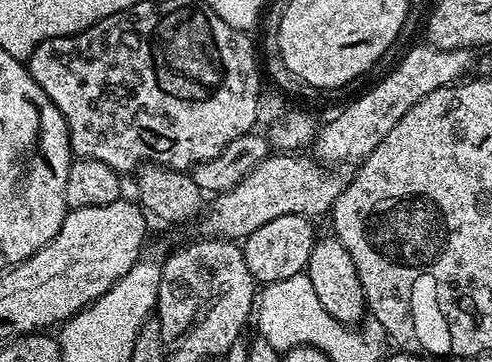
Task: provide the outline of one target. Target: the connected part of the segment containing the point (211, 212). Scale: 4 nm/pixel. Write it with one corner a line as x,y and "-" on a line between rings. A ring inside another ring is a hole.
271,153
266,156
264,161
260,161
260,165
256,165
256,169
252,169
252,173
248,173
248,177
244,177
244,181
237,183
231,191
215,194
211,198
214,200
211,203
209,200
208,206
201,216
201,234
211,239
242,241
247,235
260,229
260,225
268,225
268,221
276,221
276,217
288,217
289,215
315,217
314,215
322,215
325,211
327,214
333,208
336,197
340,197
344,179
334,172
337,170
327,169
313,158
305,159
302,155
305,154

